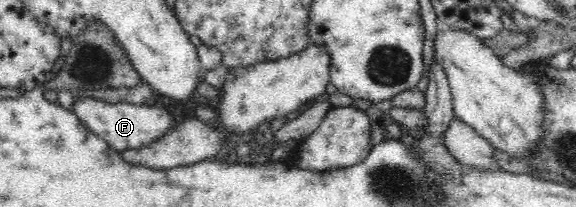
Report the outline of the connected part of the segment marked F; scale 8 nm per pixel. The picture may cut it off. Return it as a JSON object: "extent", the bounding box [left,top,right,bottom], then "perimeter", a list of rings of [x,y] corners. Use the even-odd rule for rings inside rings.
{"extent":[73,96,176,152],"perimeter":[[[78,96],[74,98],[73,105],[73,113],[80,118],[80,121],[119,152],[152,144],[176,125],[175,115],[171,111],[147,104],[108,103],[92,96]]]}

